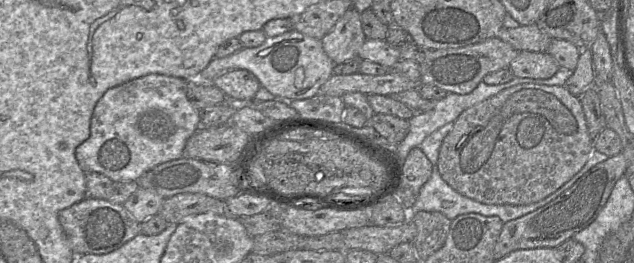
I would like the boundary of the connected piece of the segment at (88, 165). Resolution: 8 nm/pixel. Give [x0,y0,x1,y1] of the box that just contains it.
[75,74,201,181]

